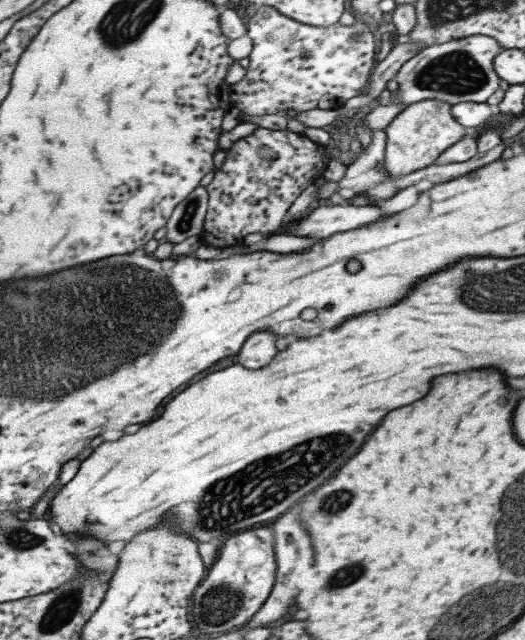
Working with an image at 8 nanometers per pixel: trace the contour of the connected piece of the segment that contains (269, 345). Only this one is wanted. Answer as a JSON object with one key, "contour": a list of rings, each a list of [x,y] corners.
{"contour":[[[266,330],[252,334],[238,354],[238,363],[244,364],[244,366],[252,368],[252,370],[268,366],[274,360],[274,356],[278,354],[276,340],[278,338],[272,331],[268,332]]]}

